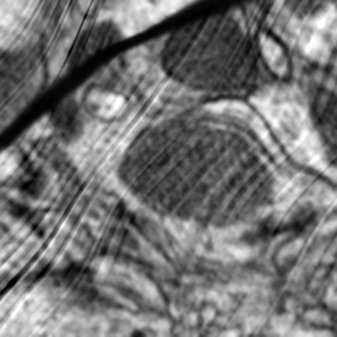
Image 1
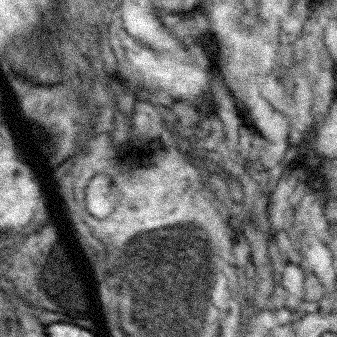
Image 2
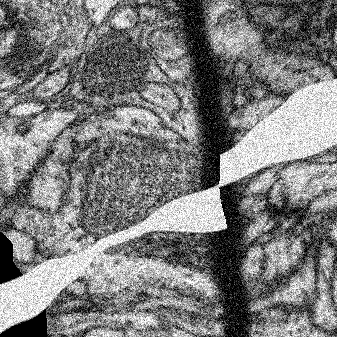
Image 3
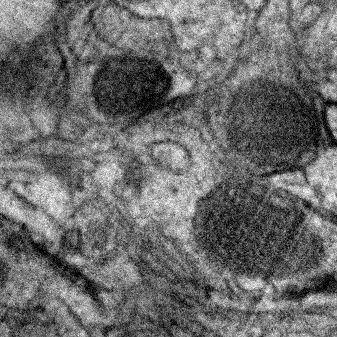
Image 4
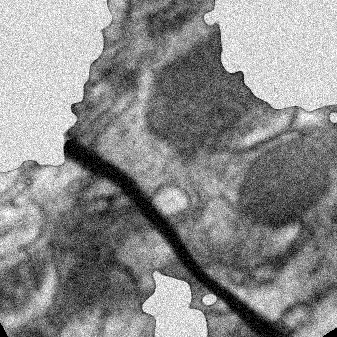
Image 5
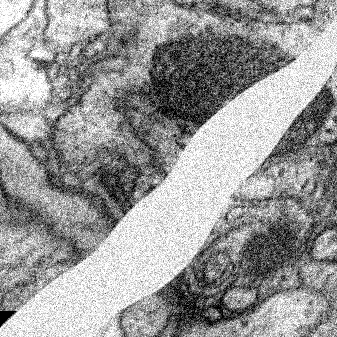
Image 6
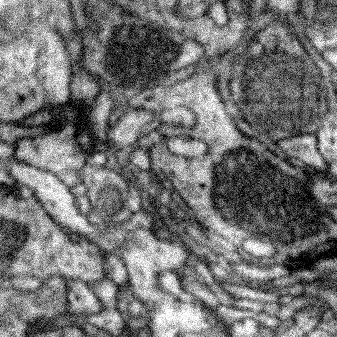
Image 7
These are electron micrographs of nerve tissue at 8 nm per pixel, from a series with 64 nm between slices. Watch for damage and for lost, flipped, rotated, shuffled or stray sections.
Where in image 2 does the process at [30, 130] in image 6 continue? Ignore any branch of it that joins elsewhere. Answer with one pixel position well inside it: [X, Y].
[146, 124]

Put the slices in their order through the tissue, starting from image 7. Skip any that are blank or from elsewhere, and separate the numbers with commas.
7, 4, 2, 1, 5, 3, 6

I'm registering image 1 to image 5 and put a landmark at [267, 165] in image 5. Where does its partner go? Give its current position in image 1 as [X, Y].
[204, 75]

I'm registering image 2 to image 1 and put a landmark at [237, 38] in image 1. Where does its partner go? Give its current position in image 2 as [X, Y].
[64, 298]

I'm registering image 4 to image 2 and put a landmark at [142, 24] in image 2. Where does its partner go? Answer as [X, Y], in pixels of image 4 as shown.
[1, 202]

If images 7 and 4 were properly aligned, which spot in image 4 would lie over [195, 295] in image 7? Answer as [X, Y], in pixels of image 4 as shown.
[185, 329]

